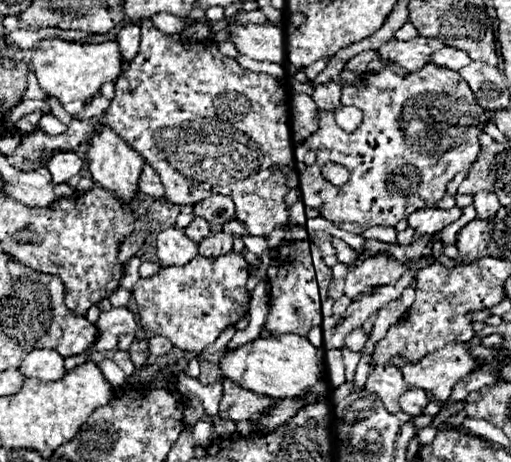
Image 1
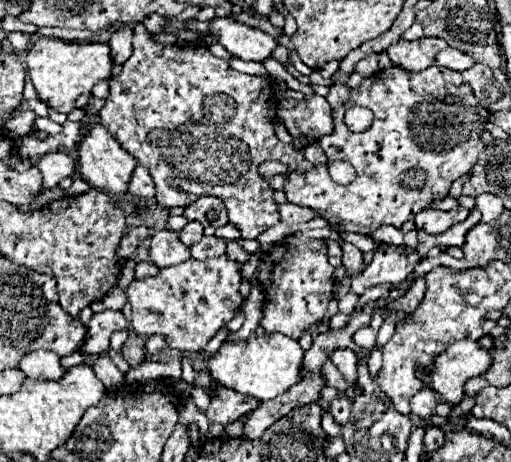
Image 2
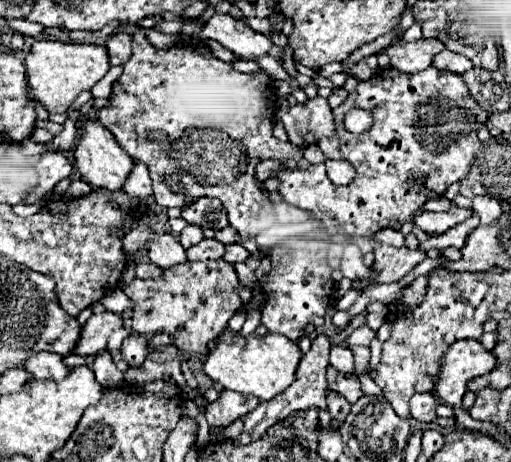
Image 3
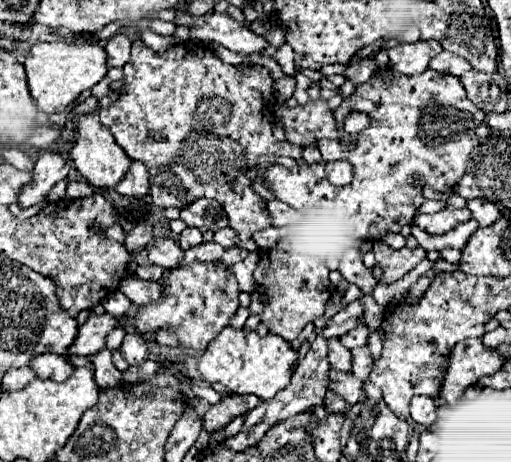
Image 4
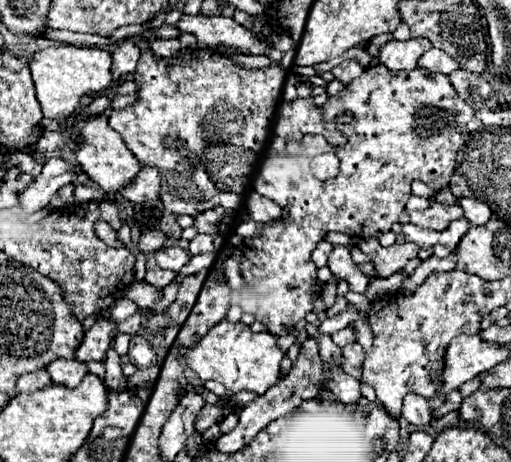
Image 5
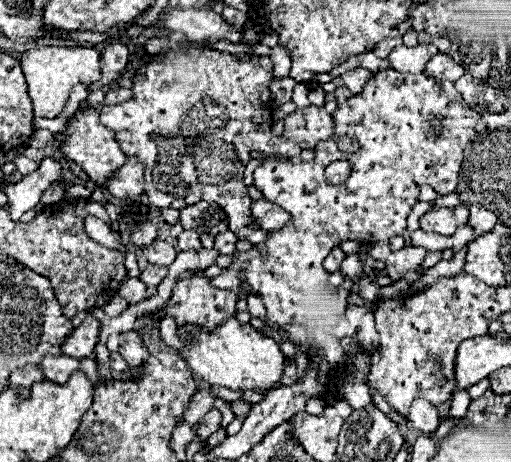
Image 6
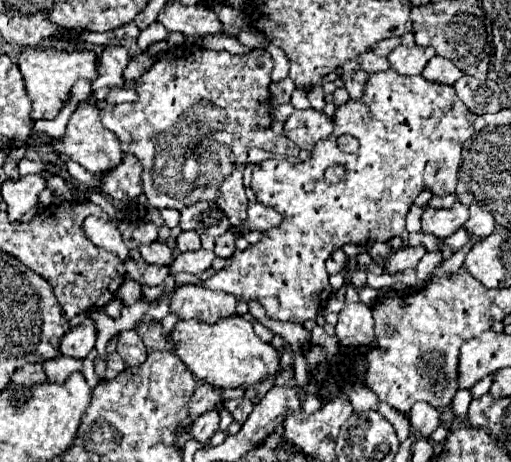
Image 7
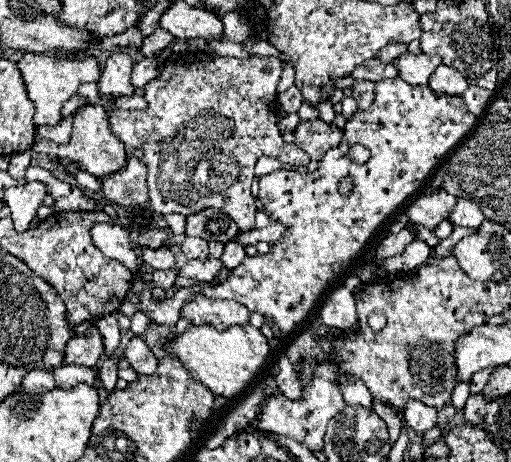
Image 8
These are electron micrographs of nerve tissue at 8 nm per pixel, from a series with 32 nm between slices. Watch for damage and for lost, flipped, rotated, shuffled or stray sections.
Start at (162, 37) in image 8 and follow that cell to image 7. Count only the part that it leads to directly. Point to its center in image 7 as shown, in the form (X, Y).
(156, 33)

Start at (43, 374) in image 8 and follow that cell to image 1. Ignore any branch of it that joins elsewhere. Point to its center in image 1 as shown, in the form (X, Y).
(9, 383)

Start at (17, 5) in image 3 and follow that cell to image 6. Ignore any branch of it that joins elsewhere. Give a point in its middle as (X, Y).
(18, 4)

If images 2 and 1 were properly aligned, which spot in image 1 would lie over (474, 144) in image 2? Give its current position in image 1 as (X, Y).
(469, 144)

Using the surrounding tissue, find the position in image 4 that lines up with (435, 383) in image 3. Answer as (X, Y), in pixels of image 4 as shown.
(435, 383)

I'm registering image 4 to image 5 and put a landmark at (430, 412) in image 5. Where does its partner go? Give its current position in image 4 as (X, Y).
(437, 415)

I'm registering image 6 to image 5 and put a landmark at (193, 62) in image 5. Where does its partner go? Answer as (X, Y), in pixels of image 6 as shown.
(184, 58)

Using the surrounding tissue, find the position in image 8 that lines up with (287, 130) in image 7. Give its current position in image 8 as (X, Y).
(297, 138)

